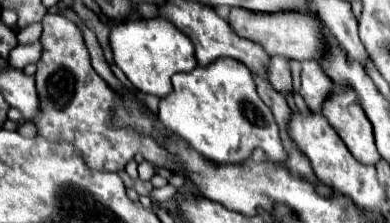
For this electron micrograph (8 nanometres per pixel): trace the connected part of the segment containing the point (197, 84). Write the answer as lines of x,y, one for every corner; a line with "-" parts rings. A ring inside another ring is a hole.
223,57
205,67
195,67
193,71
187,73
175,73
173,91
159,101
159,121
163,121
193,149
197,149
201,155
205,155
215,163
241,163
253,153
253,149
263,149
269,155
269,159
277,163
283,163
283,159
287,157
273,113
259,99
251,71
237,59

